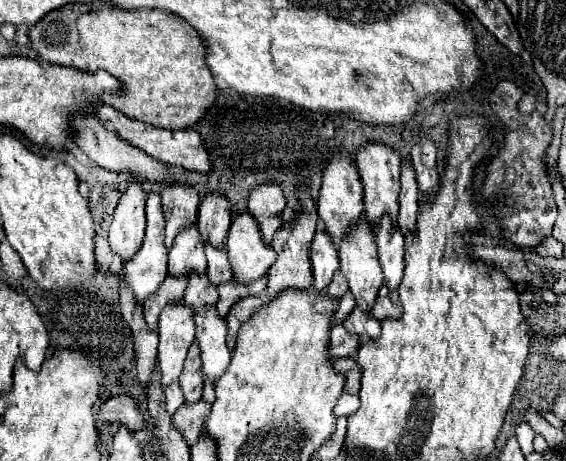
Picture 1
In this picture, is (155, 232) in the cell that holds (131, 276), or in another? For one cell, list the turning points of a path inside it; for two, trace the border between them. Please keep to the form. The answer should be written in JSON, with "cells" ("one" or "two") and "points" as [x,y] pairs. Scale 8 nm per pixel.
{"cells":"one","points":[[152,254]]}

